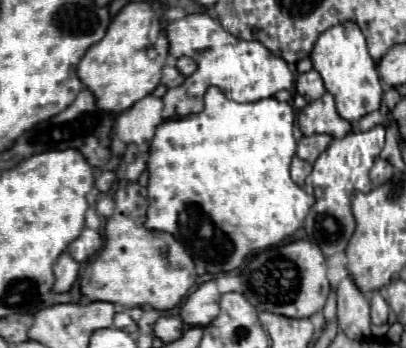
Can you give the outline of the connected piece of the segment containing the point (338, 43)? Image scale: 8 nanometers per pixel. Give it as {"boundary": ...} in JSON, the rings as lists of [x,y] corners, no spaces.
{"boundary":[[[354,22],[338,24],[326,30],[324,34],[320,34],[310,54],[310,60],[312,60],[314,70],[322,76],[324,88],[334,96],[336,110],[344,120],[356,122],[362,116],[380,108],[382,84],[378,78],[378,70],[366,50],[364,34],[358,30]]]}

